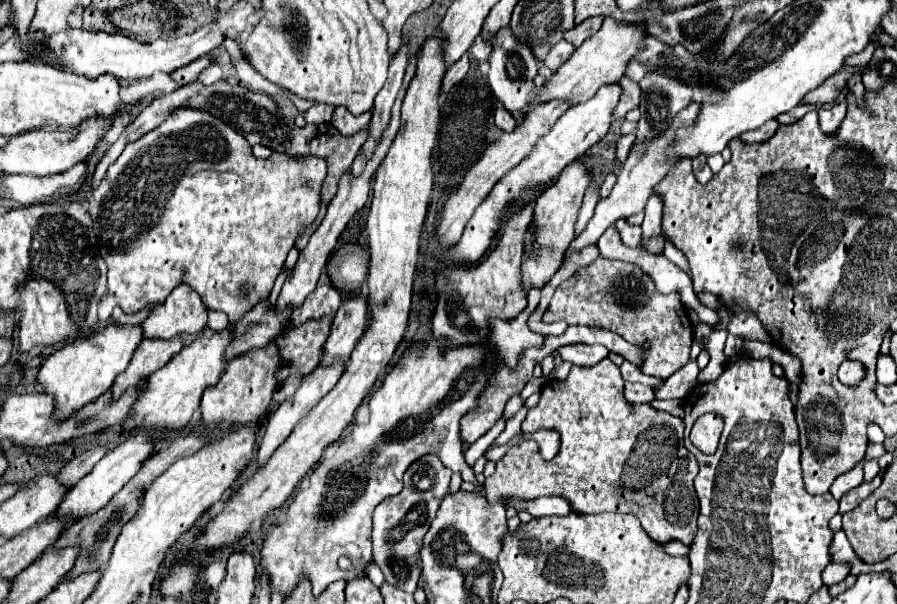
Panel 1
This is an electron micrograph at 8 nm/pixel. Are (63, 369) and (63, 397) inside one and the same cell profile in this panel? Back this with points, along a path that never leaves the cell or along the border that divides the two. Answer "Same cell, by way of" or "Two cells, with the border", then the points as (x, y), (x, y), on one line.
Same cell, by way of (62, 383)

